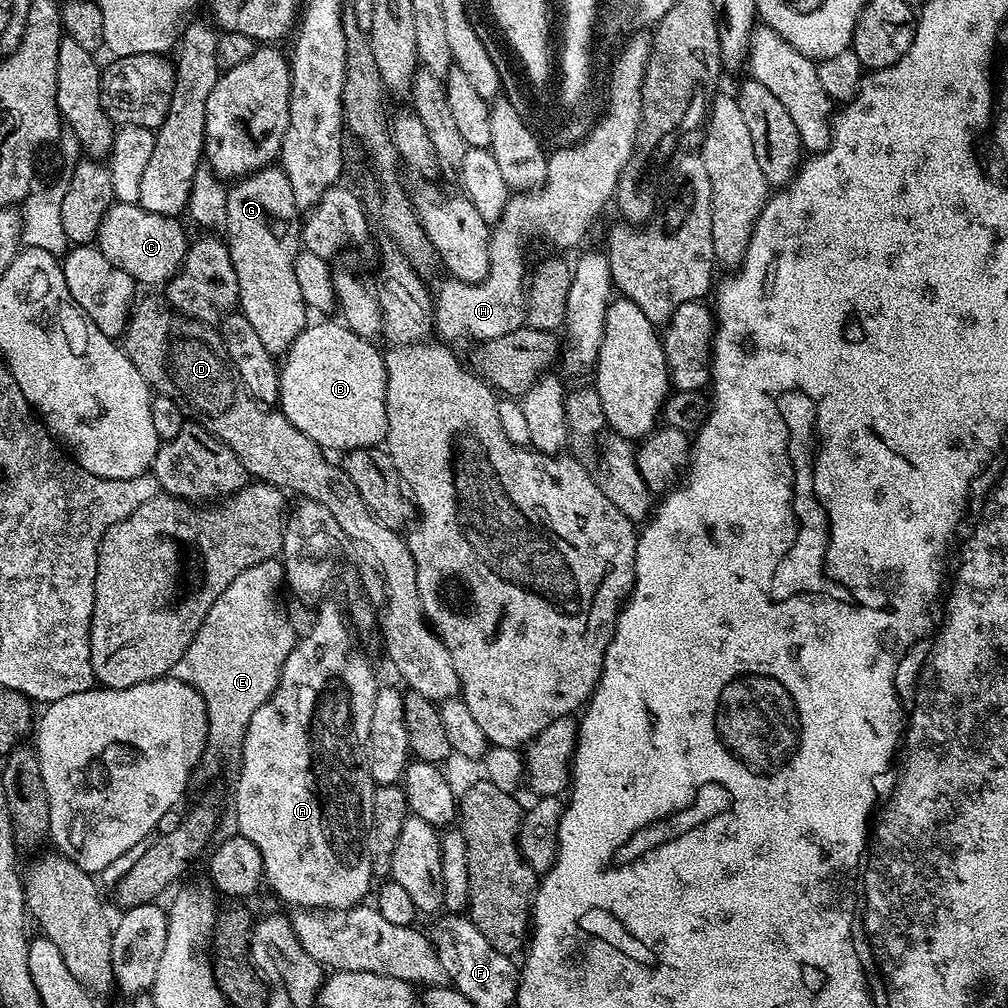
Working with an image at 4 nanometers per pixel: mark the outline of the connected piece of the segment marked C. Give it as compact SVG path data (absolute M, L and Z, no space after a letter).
M112 203L96 231L95 247L100 249L116 268L126 270L137 285L160 284L172 279L188 257L190 236L184 233L181 221L141 208L139 204Z

